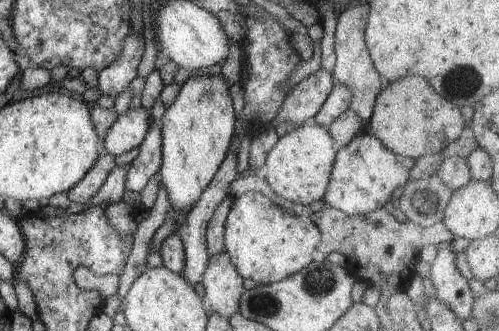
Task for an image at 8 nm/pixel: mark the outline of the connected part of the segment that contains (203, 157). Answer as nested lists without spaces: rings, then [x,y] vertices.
[[[192,73],[181,86],[177,99],[166,107],[161,118],[162,131],[162,164],[159,168],[161,182],[167,191],[167,197],[172,209],[181,212],[190,212],[193,204],[201,197],[205,188],[211,183],[217,169],[227,152],[231,149],[235,127],[235,109],[233,108],[230,87],[227,87],[223,75],[217,77],[202,77]]]

